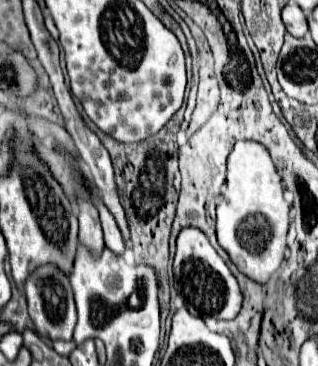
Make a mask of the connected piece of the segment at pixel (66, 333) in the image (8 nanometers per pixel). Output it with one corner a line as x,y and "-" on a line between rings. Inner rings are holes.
40,267
26,281
24,295
28,301
30,319
40,337
46,337
50,341
56,341
56,339
70,341
72,339
74,325
76,325
76,307
74,307
74,297
70,291
70,281
66,275
62,275
62,271
54,271
54,267

